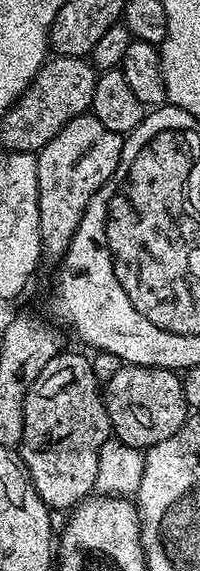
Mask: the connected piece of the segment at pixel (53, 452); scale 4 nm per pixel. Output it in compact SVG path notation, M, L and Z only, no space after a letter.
M68 353L54 356L54 360L42 368L24 401L24 441L20 447L20 459L24 461L28 479L34 484L38 496L52 512L71 511L96 490L98 452L102 444L113 437L110 416L104 407L102 384L94 376L91 357L87 353Z

